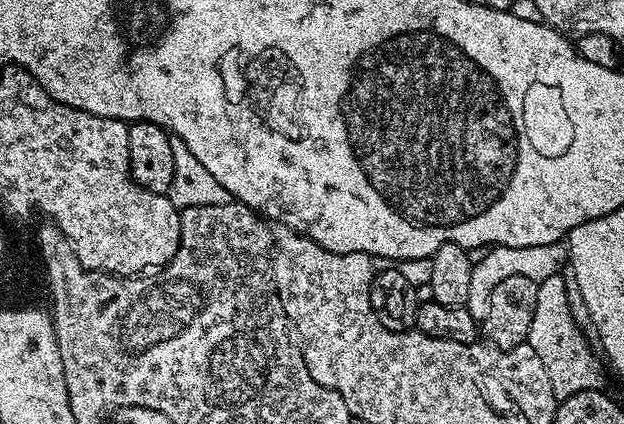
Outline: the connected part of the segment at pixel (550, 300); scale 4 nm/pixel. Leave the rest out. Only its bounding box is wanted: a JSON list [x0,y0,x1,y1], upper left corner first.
[526,274,604,400]

